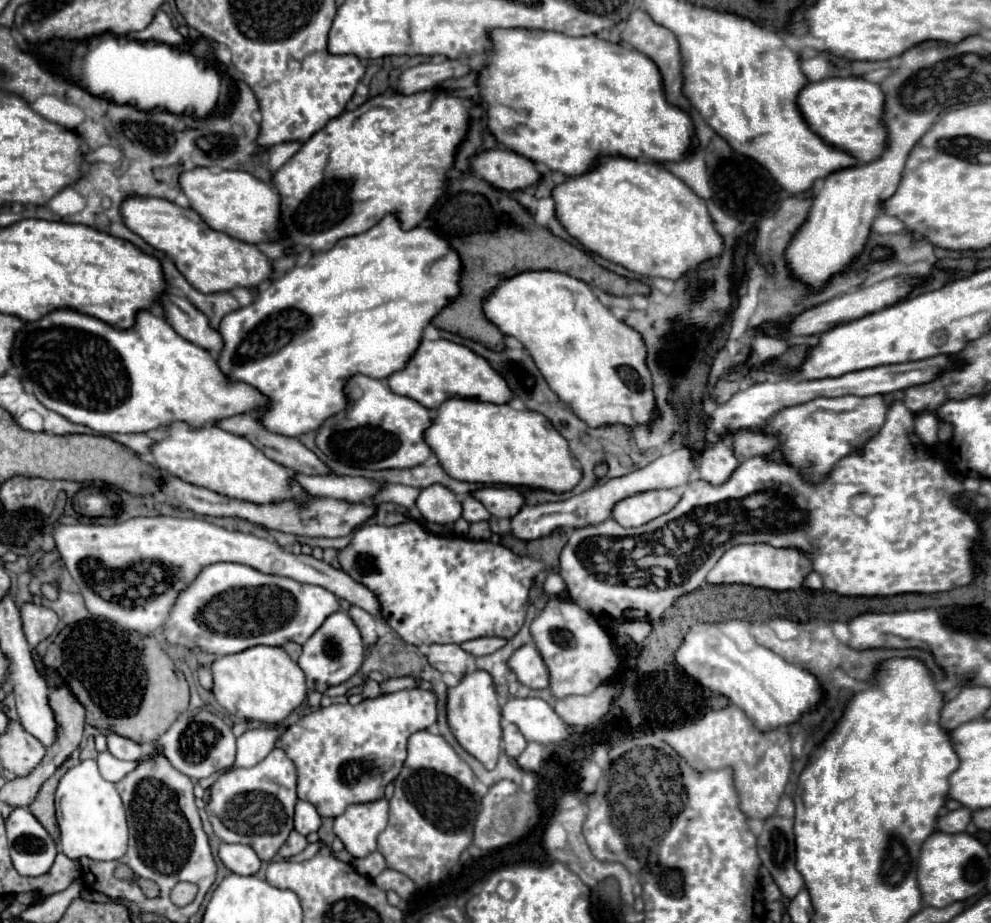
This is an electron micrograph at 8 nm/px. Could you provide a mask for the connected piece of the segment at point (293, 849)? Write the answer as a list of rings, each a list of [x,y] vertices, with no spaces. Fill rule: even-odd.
[[[296,830],[288,836],[288,840],[282,844],[282,848],[280,848],[280,856],[282,858],[290,858],[290,856],[296,856],[296,854],[300,854],[304,848],[306,848],[306,838],[302,836],[302,834],[298,834]]]

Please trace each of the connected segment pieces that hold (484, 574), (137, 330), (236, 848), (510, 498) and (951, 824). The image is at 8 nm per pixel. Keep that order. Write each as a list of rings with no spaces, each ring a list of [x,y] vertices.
[[[416,520],[390,528],[380,524],[364,524],[356,530],[352,544],[340,550],[338,560],[346,574],[376,594],[386,622],[408,644],[462,644],[480,636],[502,636],[510,640],[524,624],[532,580],[522,564],[522,558],[502,544],[438,536],[428,532]]]
[[[56,310],[48,316],[28,322],[24,332],[16,336],[12,350],[14,366],[24,382],[24,388],[32,392],[46,408],[62,414],[74,424],[84,424],[104,434],[138,434],[158,428],[168,428],[174,422],[186,422],[190,428],[202,428],[204,424],[216,424],[230,416],[254,414],[266,400],[258,396],[250,384],[226,380],[218,372],[216,358],[196,344],[190,344],[162,320],[156,310],[144,310],[136,318],[136,326],[130,330],[118,330],[92,316],[74,310]]]
[[[222,844],[218,850],[218,856],[228,870],[242,876],[256,874],[262,864],[258,854],[246,844]]]
[[[486,486],[486,488],[472,492],[472,496],[476,500],[480,500],[486,506],[486,510],[496,518],[510,518],[524,506],[522,494],[508,486],[506,488],[504,486],[498,486],[498,488]]]
[[[958,808],[954,812],[948,812],[946,816],[938,818],[938,830],[940,832],[964,832],[968,822],[970,822],[970,812],[968,808]]]

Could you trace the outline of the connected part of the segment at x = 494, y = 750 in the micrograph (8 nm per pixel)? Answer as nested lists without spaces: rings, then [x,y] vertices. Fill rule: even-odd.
[[[474,670],[466,674],[456,688],[448,690],[448,724],[460,746],[472,754],[476,760],[484,764],[484,768],[494,770],[500,756],[500,740],[502,740],[502,728],[500,728],[500,706],[498,696],[494,690],[492,676],[482,670]]]

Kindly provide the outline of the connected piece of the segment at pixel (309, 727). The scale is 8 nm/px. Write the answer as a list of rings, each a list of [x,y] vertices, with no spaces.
[[[420,686],[410,688],[410,690],[398,690],[398,692],[392,692],[392,694],[380,694],[376,698],[366,698],[366,700],[362,700],[356,706],[352,706],[352,704],[332,704],[328,708],[320,708],[320,710],[308,714],[308,716],[300,718],[296,724],[292,724],[286,730],[286,734],[280,740],[280,748],[286,752],[286,756],[290,756],[290,760],[294,762],[294,766],[298,770],[298,798],[314,804],[316,810],[318,810],[318,814],[322,818],[338,818],[350,804],[366,804],[366,802],[374,802],[374,800],[384,798],[384,788],[390,782],[394,782],[396,776],[398,776],[398,772],[402,770],[402,764],[406,760],[406,744],[408,744],[408,738],[414,732],[418,732],[418,730],[430,728],[432,724],[436,724],[436,720],[438,720],[438,696],[434,696],[432,690],[424,690]]]

